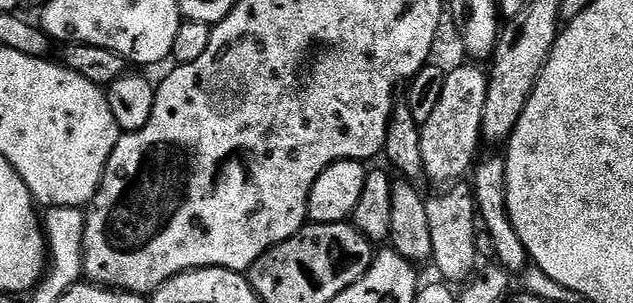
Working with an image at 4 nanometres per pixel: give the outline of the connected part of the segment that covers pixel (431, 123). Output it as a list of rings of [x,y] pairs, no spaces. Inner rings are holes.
[[[472,61],[449,70],[444,77],[442,94],[433,115],[420,125],[424,174],[440,185],[452,185],[471,172],[477,162],[476,150],[482,147],[482,113],[486,110],[488,71]]]

